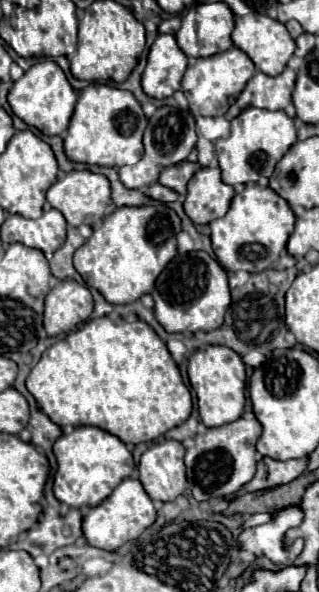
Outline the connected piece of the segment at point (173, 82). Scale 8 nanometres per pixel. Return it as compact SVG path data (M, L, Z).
M160 34L150 46L148 64L142 74L142 88L150 98L168 98L180 90L180 80L188 58L178 48L172 34Z

